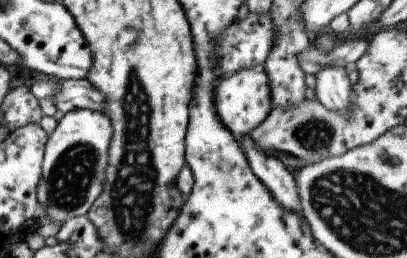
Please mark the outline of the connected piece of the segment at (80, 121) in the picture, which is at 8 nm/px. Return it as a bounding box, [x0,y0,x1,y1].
[36,109,112,222]

